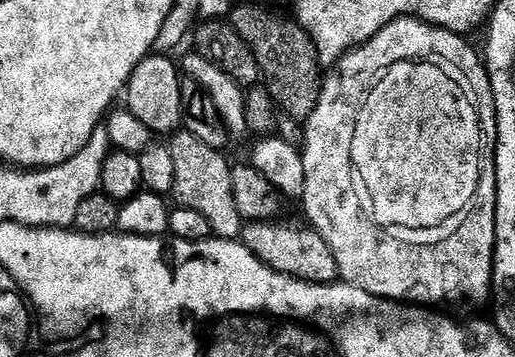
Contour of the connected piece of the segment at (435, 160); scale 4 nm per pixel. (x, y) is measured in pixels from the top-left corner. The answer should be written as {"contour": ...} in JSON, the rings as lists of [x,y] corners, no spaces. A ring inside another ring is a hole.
{"contour":[[[402,16],[387,24],[371,40],[347,50],[336,64],[328,67],[321,84],[319,104],[315,104],[315,112],[303,123],[303,168],[305,169],[305,214],[309,217],[308,225],[327,240],[331,252],[337,261],[338,275],[344,281],[352,283],[374,294],[377,298],[397,302],[426,302],[429,308],[445,308],[441,306],[485,306],[490,305],[493,292],[493,249],[497,243],[497,161],[496,147],[485,145],[482,150],[421,150],[421,142],[417,142],[417,150],[397,150],[397,142],[381,142],[381,150],[355,150],[355,136],[361,124],[363,112],[367,110],[373,94],[377,88],[387,80],[393,68],[401,64],[433,64],[433,68],[440,66],[481,66],[482,55],[477,54],[465,43],[466,39],[460,34],[452,34],[442,26],[433,26],[430,22],[423,22],[416,16]]]}

